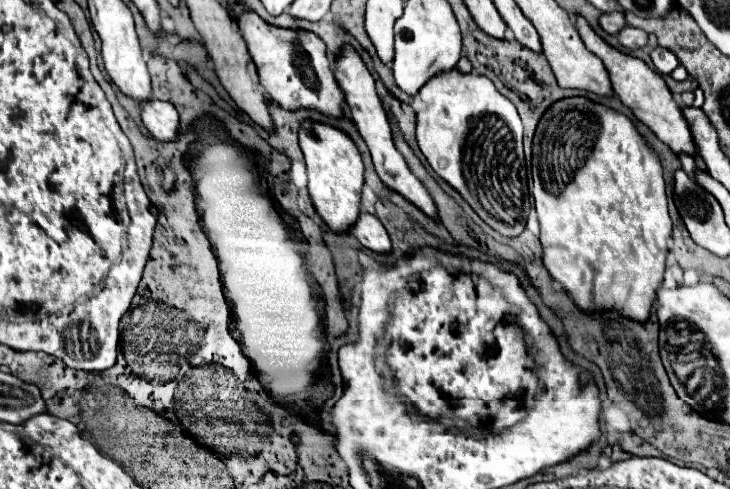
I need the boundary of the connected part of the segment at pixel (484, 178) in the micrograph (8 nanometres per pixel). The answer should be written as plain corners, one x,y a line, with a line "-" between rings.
452,68
428,80
416,96
420,100
416,108
416,138
422,154
450,186
454,186
464,200
478,212
478,216
504,236
518,236
526,226
526,216
530,208
526,160
522,150
522,120
514,104
504,98
492,80
478,76
476,72
460,72

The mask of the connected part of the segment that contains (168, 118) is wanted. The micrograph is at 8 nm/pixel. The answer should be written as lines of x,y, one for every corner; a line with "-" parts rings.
156,98
146,100
140,106
142,110
142,124
148,132
158,140
174,140
178,134
178,110
170,102
162,102

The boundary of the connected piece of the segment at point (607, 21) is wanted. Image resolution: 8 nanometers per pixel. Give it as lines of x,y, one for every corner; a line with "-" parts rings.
618,10
602,14
600,16
600,26
610,34
618,34
626,26
626,16
624,16
624,12
618,12

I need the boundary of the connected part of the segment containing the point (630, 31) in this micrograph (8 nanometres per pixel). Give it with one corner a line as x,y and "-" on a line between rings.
626,26
620,34
618,34
618,40
622,46
630,48
630,50
636,50
636,48
644,48
648,44
648,34
642,32
640,28
634,28
634,26

